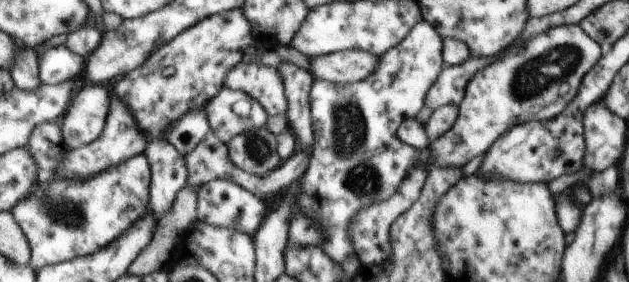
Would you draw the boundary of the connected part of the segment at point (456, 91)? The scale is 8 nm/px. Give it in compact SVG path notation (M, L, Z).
M498 54L488 57L470 56L464 63L444 65L434 85L428 90L425 105L433 111L440 106L459 107L459 103L464 99L466 86L474 74L489 66L498 57Z

